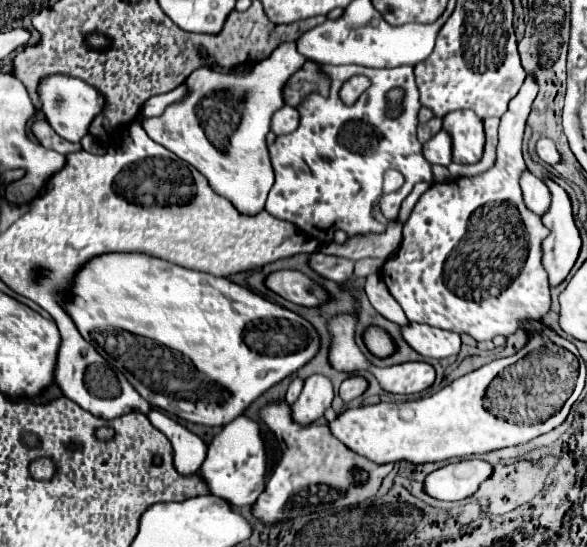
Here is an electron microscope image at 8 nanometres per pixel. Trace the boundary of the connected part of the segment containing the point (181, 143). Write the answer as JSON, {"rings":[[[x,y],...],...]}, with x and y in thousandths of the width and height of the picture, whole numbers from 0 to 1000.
{"rings":[[[486,77],[486,80],[472,84],[472,91],[465,91],[465,99],[458,106],[445,110],[441,117],[434,117],[414,132],[394,128],[387,135],[376,135],[359,124],[339,124],[315,146],[322,172],[315,172],[315,179],[308,179],[308,186],[284,194],[274,212],[240,216],[244,234],[261,260],[281,267],[295,282],[302,282],[308,293],[315,293],[319,300],[336,307],[356,329],[359,344],[370,355],[394,366],[397,377],[411,391],[431,395],[448,384],[455,355],[468,333],[468,318],[465,318],[465,303],[462,303],[462,289],[458,289],[458,274],[455,274],[455,260],[451,260],[455,245],[462,241],[462,216],[479,194],[486,194],[486,186],[482,186],[486,150],[496,143],[496,135],[513,128],[513,121],[520,113],[523,110],[516,99],[509,99],[503,77]]]}

